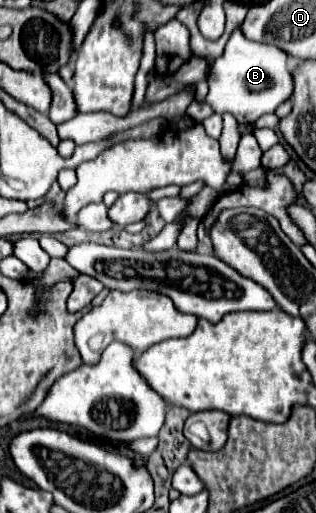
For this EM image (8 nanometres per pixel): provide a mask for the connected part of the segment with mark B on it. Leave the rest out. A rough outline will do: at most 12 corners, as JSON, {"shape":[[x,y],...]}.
{"shape":[[235,28],[207,104],[255,124],[293,94],[287,54]]}

